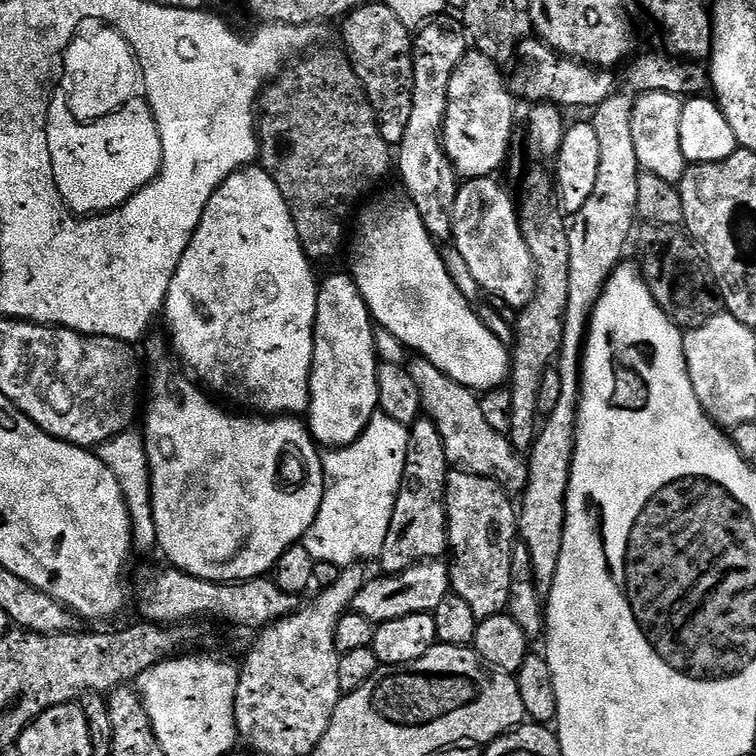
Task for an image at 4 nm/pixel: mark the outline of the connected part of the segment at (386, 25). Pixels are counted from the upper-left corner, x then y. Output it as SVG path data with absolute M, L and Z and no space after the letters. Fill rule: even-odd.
M382 2L361 3L360 7L343 17L342 24L344 24L343 51L346 53L348 61L352 63L354 74L358 74L358 78L370 98L370 106L376 115L380 136L389 146L399 146L406 134L406 125L410 123L410 113L414 107L413 33L406 26L402 26L398 14L394 14L394 10L390 10L390 6L386 6Z

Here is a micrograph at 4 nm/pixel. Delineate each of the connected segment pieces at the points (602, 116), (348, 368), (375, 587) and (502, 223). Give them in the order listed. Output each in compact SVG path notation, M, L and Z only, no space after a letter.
M617 94L606 98L606 102L602 102L590 116L590 123L598 133L598 179L594 181L594 190L586 206L582 206L582 210L571 217L568 229L570 294L566 302L562 346L554 365L558 376L562 378L562 394L554 410L543 417L532 451L526 456L528 484L518 500L518 536L523 551L534 566L536 585L542 590L551 589L558 574L558 558L562 558L566 498L576 449L576 419L580 409L580 382L588 325L592 323L592 312L604 292L606 282L625 259L624 247L628 244L628 235L632 227L638 224L638 178L642 169L638 154L634 151L634 133L630 126L632 102L631 95Z
M351 275L328 276L319 281L306 423L312 439L325 449L345 448L354 443L379 409L373 329L372 316Z
M443 559L424 560L395 574L380 574L377 580L369 579L362 590L356 592L351 611L362 614L362 618L373 624L385 624L394 618L406 618L406 614L432 613L450 595L452 577L450 568Z
M483 176L477 180L464 180L454 198L451 243L464 259L472 280L497 296L513 310L525 308L536 292L536 267L528 255L526 238L520 229L517 201L496 181Z

